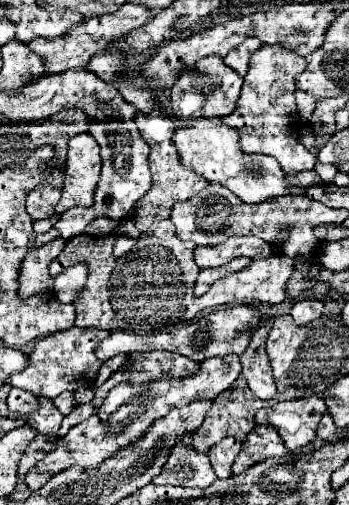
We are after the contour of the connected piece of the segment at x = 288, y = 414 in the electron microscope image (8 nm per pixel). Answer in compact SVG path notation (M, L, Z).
M319 396L297 398L289 402L277 402L269 408L261 408L255 414L255 424L273 426L283 438L289 452L299 450L315 440L317 424L323 416L325 402Z

